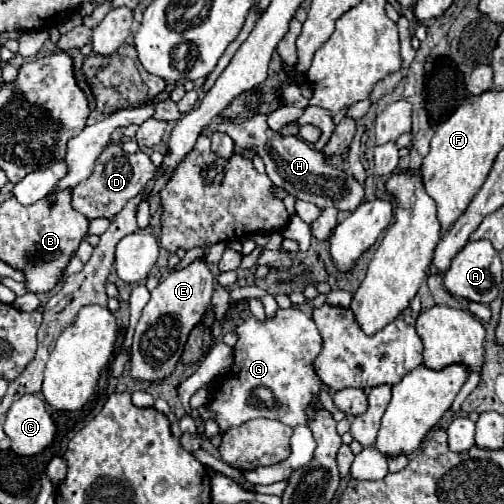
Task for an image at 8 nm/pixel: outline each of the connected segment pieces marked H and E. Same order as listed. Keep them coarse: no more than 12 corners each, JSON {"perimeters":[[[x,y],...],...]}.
{"perimeters":[[[266,115],[208,125],[256,151],[270,181],[302,201],[354,211],[362,185]],[[204,257],[152,291],[132,377],[162,381],[214,293]]]}

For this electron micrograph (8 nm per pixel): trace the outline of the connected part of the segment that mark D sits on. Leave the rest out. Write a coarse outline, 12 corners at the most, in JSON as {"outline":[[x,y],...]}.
{"outline":[[110,143],[72,189],[88,219],[112,219],[154,177],[146,153]]}

